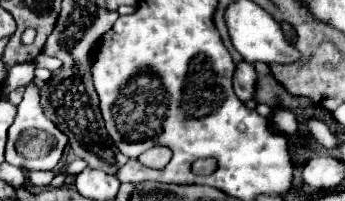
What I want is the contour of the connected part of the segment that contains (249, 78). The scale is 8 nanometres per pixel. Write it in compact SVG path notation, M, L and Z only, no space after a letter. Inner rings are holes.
M240 62L236 68L236 74L234 74L234 92L242 102L248 102L254 98L256 80L258 80L258 74L256 74L254 66L248 62Z

